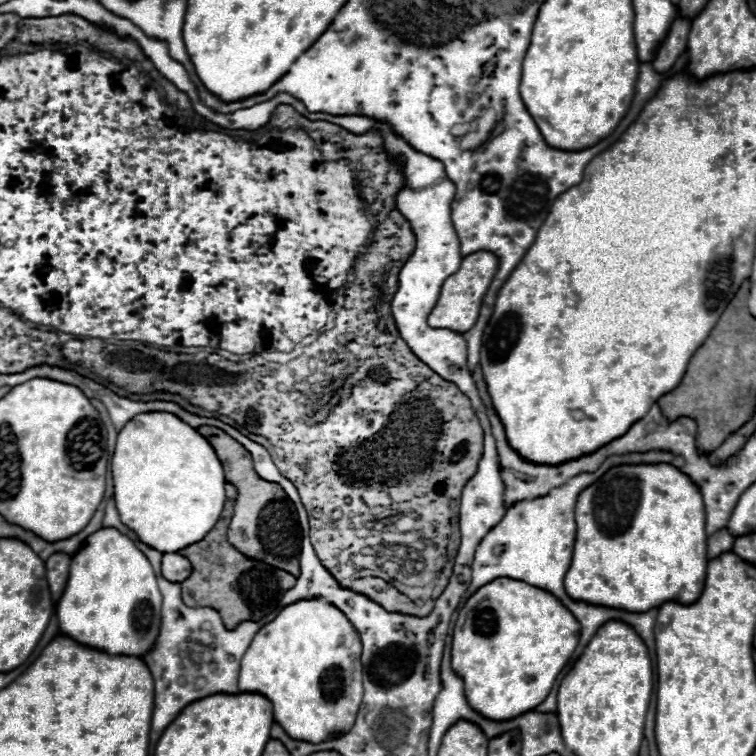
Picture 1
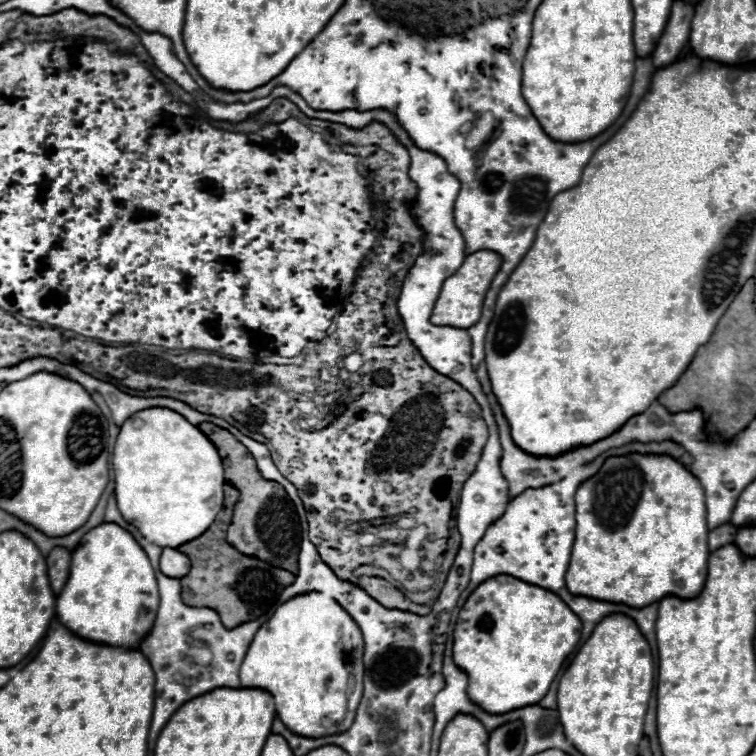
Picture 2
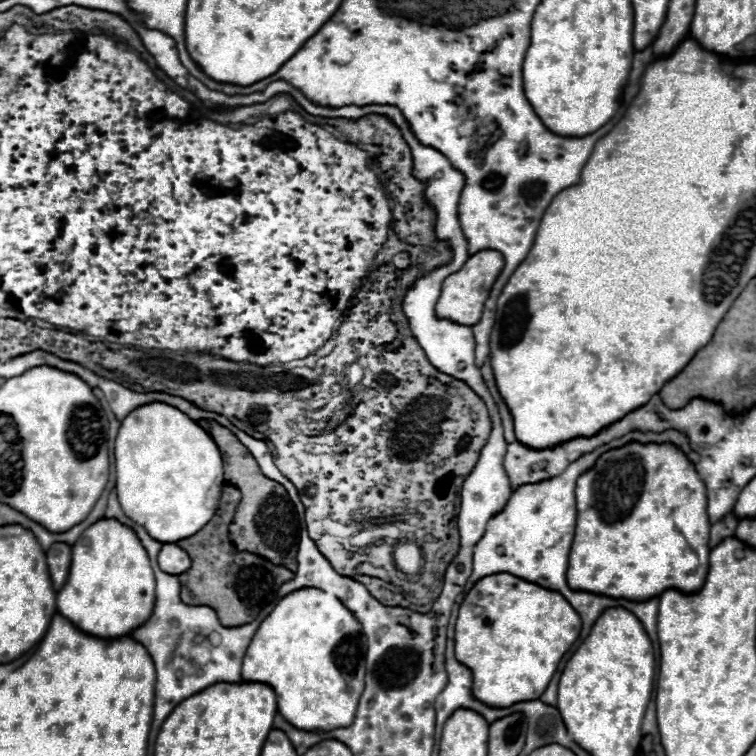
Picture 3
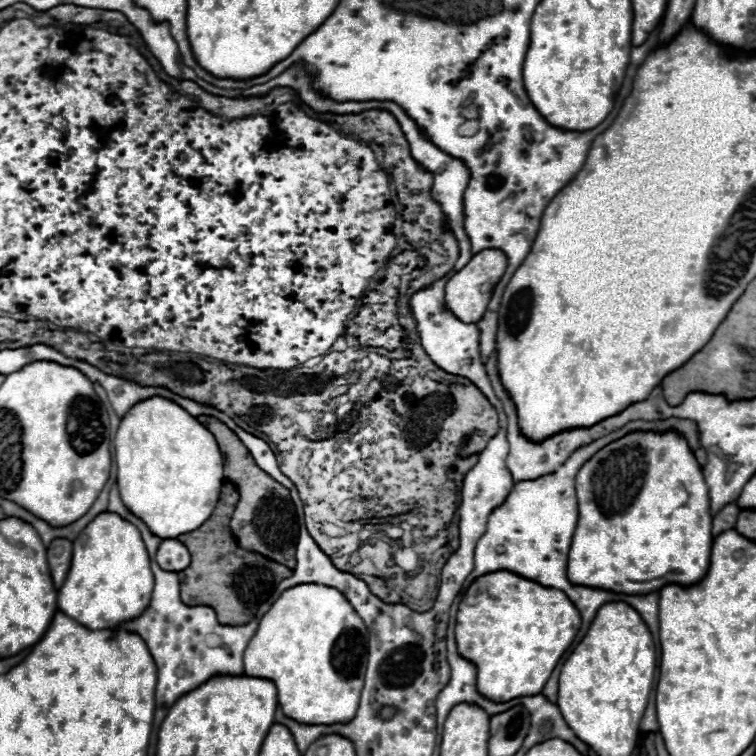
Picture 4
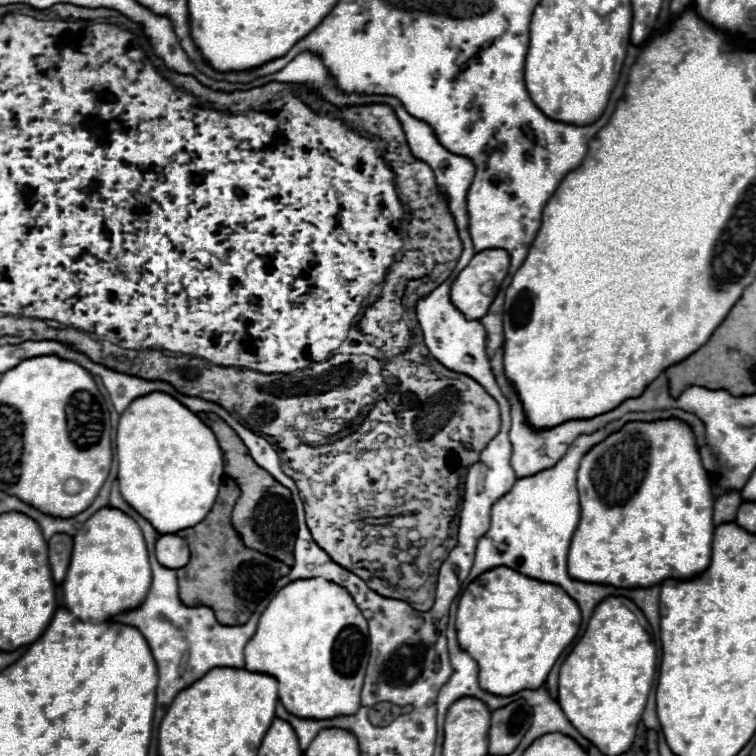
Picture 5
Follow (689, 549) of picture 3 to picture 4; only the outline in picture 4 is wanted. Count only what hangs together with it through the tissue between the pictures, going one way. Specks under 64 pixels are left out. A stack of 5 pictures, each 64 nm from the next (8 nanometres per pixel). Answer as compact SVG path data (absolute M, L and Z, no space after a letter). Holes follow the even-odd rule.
M674 430L668 432L628 432L626 436L610 442L608 446L600 448L584 466L580 468L576 476L576 492L578 492L578 526L572 538L570 554L568 554L568 578L574 584L596 584L596 588L606 588L614 592L624 594L648 594L652 590L660 590L664 584L696 584L700 582L704 574L704 564L708 568L708 556L712 548L712 514L710 514L710 494L708 486L702 474L702 468L692 454L688 442L684 436L676 434Z

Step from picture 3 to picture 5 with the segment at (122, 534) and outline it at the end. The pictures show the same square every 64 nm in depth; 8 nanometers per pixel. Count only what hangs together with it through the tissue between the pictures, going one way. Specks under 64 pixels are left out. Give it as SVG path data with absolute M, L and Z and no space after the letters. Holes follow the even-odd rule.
M104 506L94 512L74 536L70 568L62 582L64 608L82 620L104 622L118 612L136 608L146 596L150 582L152 572L140 526L122 510Z

